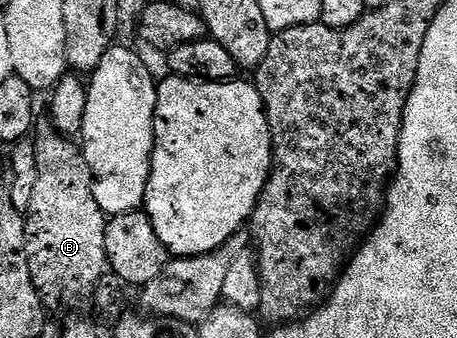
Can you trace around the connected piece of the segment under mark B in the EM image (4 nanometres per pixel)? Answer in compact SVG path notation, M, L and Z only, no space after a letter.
M45 122L44 125L39 125L41 136L35 137L34 143L36 146L36 161L40 167L38 174L38 182L34 182L34 194L30 197L30 206L26 213L24 222L24 233L26 234L26 254L30 262L30 274L34 278L34 286L40 291L40 295L44 298L45 309L52 310L59 304L65 304L66 307L72 308L75 304L80 304L84 300L84 296L91 297L96 291L96 283L102 279L106 274L108 268L108 259L106 258L106 226L108 220L106 214L98 206L98 198L94 198L94 190L92 189L92 171L86 162L81 145L73 142L67 136L61 136L59 132L55 131L51 123Z

